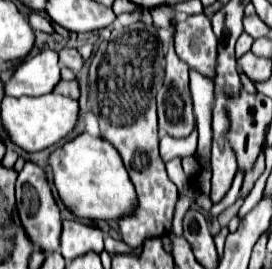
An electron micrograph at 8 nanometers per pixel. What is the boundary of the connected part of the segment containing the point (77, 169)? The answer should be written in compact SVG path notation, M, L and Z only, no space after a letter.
M79 134L71 142L65 142L49 158L53 168L55 186L59 190L65 206L79 218L89 220L119 220L137 210L135 188L129 180L127 168L119 152L103 138L93 138L91 134Z

